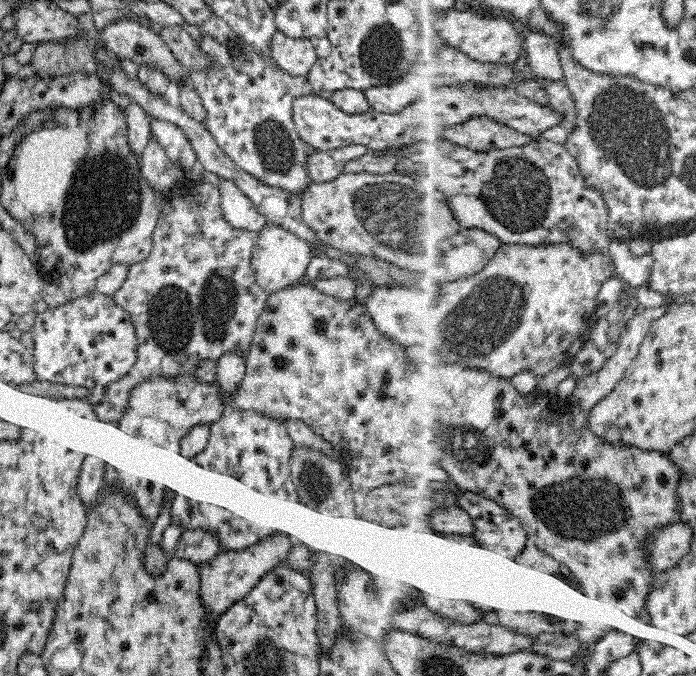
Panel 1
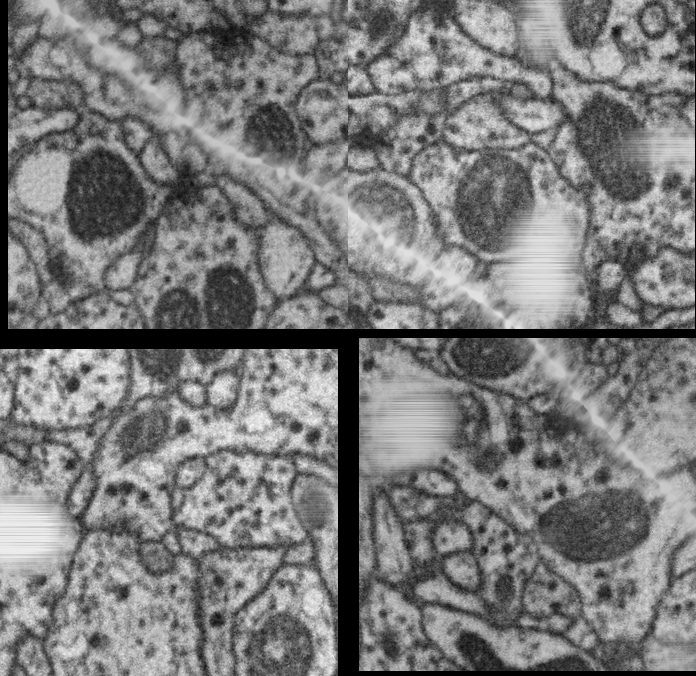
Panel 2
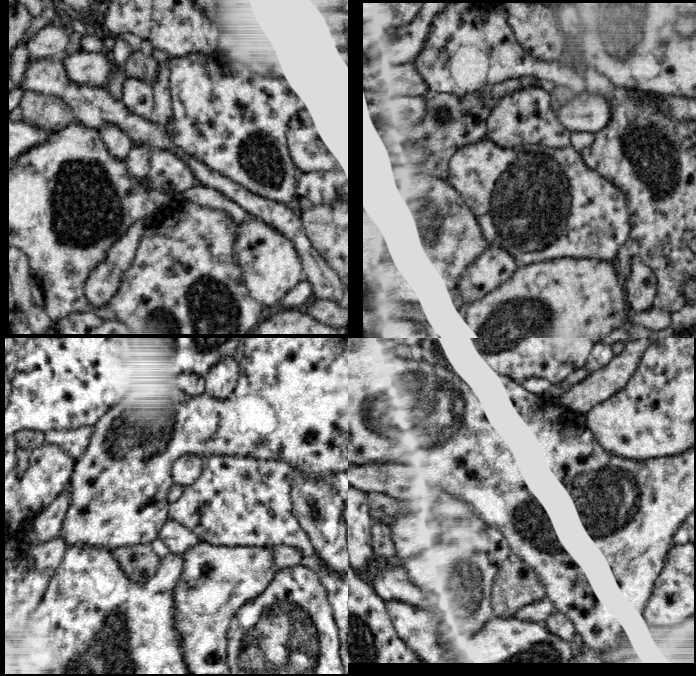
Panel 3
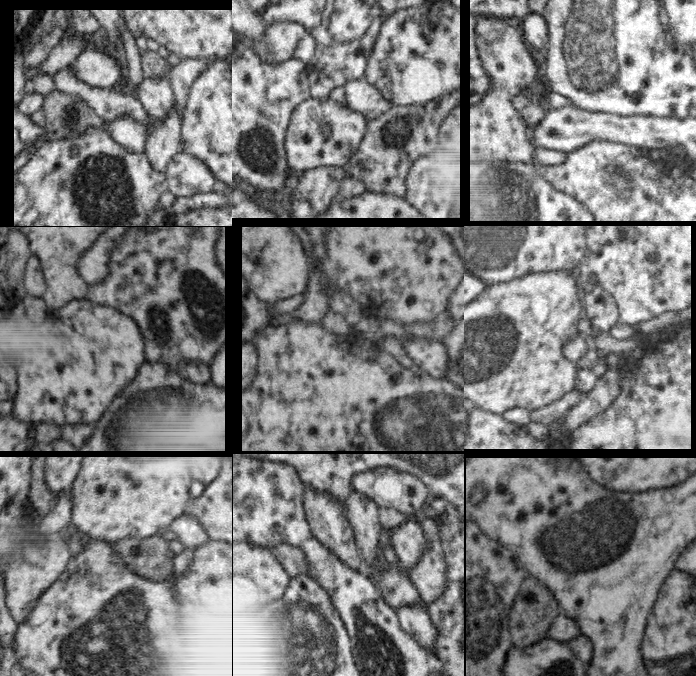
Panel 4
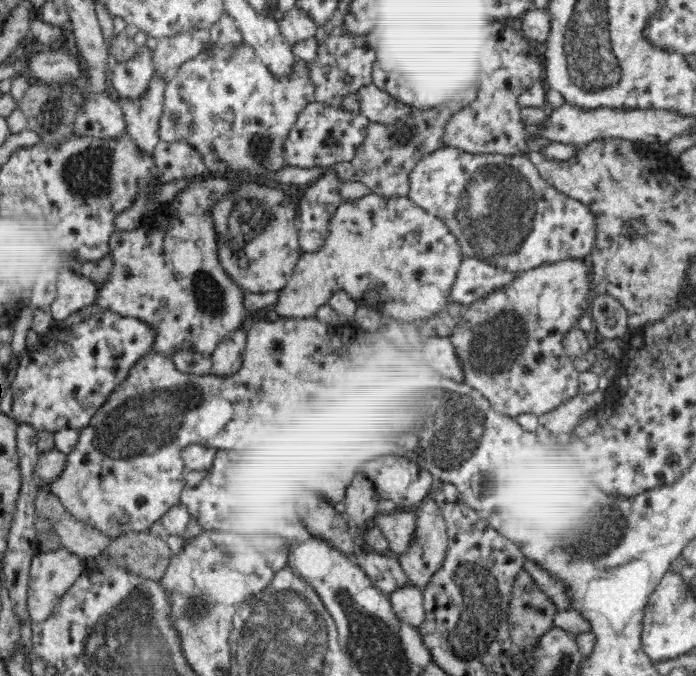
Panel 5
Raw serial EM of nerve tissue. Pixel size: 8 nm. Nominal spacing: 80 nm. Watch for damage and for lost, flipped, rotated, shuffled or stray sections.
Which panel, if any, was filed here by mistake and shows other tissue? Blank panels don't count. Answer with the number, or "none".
none

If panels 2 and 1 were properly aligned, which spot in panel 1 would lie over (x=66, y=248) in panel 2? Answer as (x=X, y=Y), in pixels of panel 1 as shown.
(x=62, y=252)

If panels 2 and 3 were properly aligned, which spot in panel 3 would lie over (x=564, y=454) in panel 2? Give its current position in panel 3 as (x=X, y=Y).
(x=556, y=430)

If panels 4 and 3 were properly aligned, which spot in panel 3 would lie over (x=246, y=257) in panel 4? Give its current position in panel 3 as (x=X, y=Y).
(x=238, y=256)

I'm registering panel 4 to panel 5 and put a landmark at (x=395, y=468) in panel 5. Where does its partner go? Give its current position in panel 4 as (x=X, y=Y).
(x=389, y=477)

